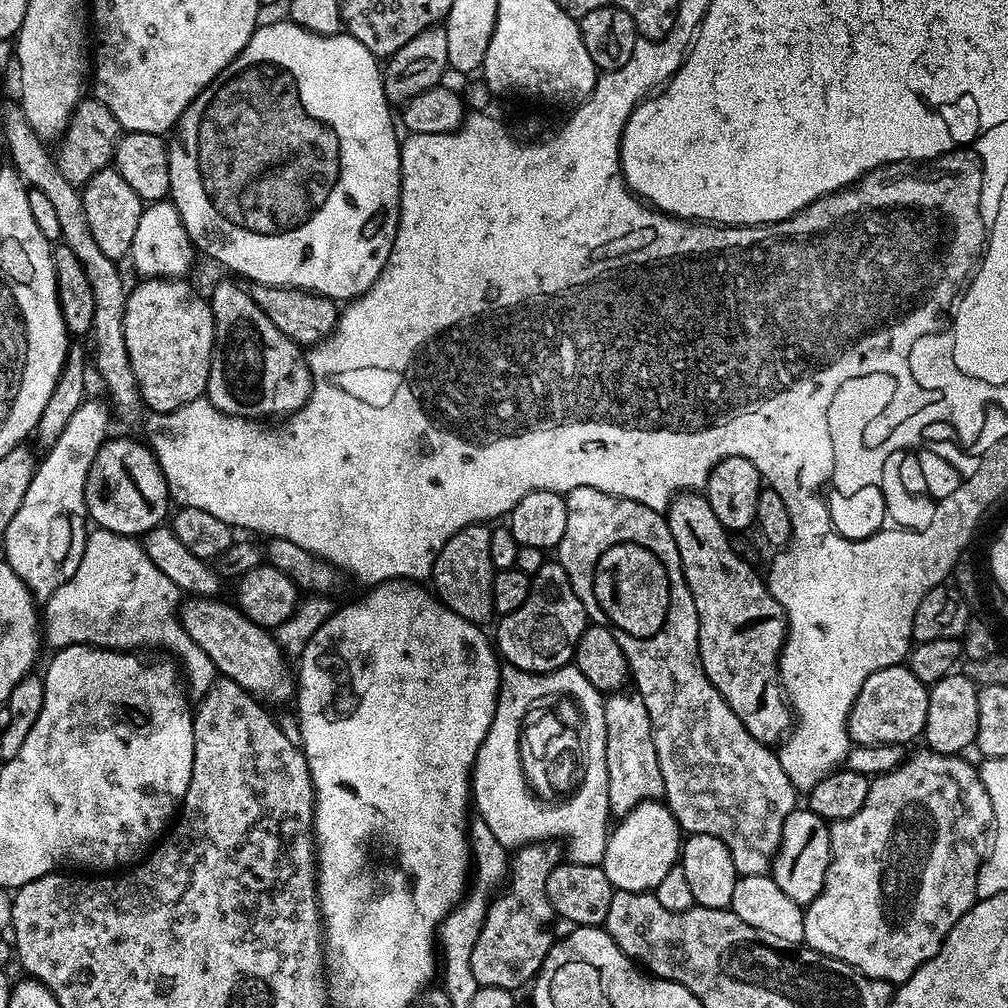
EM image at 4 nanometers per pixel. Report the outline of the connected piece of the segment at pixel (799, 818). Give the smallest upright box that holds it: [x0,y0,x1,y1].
[770,806,832,906]

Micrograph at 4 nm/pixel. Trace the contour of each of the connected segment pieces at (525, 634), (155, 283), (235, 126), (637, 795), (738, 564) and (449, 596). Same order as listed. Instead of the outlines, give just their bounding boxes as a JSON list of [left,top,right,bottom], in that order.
[[494,562,590,672],[124,278,216,412],[168,19,402,302],[605,690,664,817],[666,490,794,746],[430,523,494,626]]

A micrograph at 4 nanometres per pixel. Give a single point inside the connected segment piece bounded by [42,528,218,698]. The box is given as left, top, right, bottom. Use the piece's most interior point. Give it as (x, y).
(118, 599)

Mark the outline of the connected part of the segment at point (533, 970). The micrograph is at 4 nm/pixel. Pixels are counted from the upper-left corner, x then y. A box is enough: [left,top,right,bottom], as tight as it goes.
[469,842,562,990]

